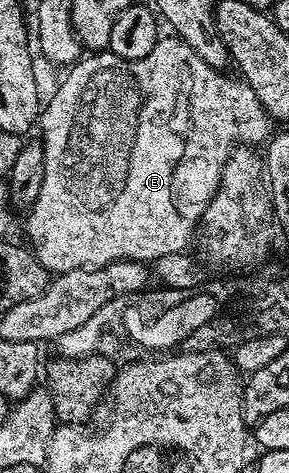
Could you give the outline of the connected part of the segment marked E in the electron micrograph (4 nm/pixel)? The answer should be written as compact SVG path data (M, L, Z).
M177 36L159 37L158 42L140 60L124 60L109 52L94 52L89 56L78 58L65 72L66 79L58 86L58 91L50 98L50 103L40 110L40 141L44 150L44 180L40 194L36 197L34 206L26 214L26 234L30 237L29 249L41 266L64 270L95 270L98 266L106 266L109 262L141 262L153 263L154 259L169 254L181 254L187 249L190 237L195 237L204 212L218 191L220 176L224 172L224 164L230 158L236 144L265 143L271 137L272 119L266 109L256 100L256 92L237 77L229 78L226 72L209 67L188 44Z

